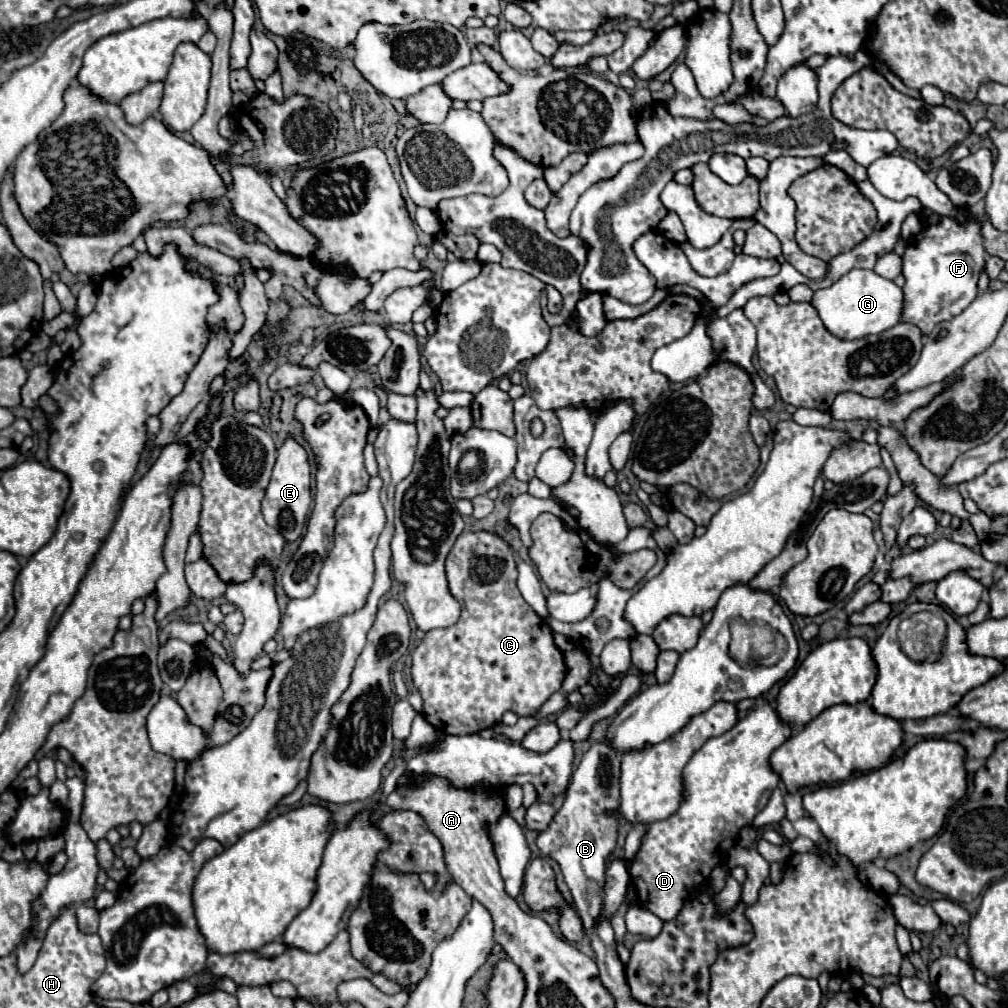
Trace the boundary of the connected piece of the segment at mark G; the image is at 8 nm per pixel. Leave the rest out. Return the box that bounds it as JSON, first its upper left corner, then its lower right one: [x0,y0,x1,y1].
[811,270,903,340]

